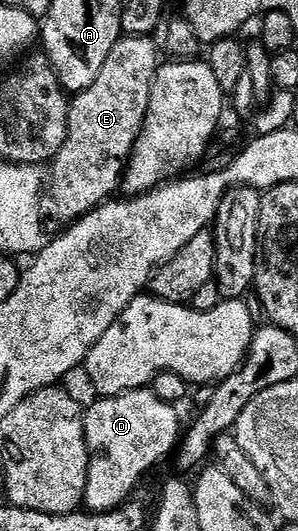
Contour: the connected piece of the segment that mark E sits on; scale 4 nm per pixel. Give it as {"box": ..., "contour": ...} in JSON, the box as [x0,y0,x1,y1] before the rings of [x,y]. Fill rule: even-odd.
{"box":[47,36,159,224],"contour":[[[122,36],[115,48],[111,48],[111,56],[107,56],[99,76],[95,76],[95,84],[91,84],[91,88],[76,95],[69,103],[69,131],[66,134],[66,142],[51,161],[49,174],[47,170],[47,198],[48,201],[49,198],[53,201],[54,212],[65,224],[89,214],[101,203],[110,201],[116,195],[113,193],[122,185],[126,165],[133,155],[141,129],[145,127],[147,104],[151,100],[153,81],[157,78],[159,46],[153,41],[152,37]]]}

